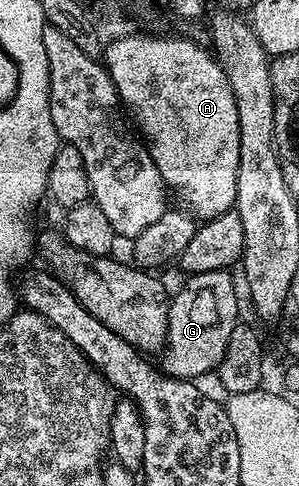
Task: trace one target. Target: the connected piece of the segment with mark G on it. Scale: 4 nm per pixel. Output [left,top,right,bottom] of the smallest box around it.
[161,269,240,379]

